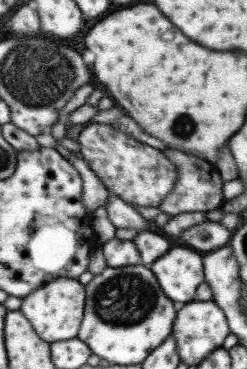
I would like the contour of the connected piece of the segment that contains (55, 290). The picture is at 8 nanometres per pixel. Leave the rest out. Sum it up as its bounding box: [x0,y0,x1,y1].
[18,279,85,344]

